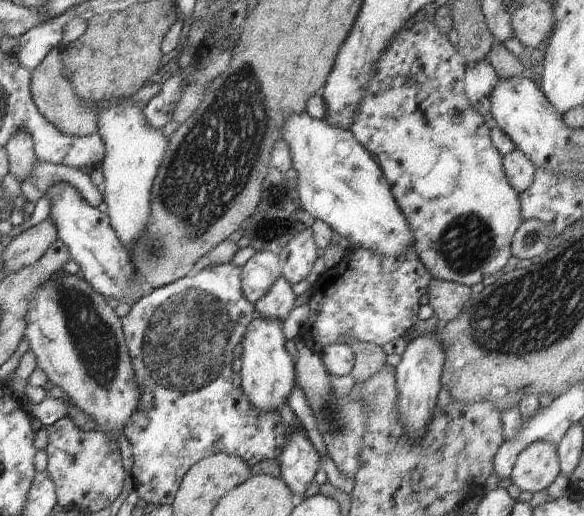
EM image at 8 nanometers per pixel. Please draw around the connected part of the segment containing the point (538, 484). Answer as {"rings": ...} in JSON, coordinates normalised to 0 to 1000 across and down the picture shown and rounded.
{"rings":[[[942,855],[908,859],[885,884],[873,922],[878,938],[913,957],[938,946],[961,913],[954,872]]]}

